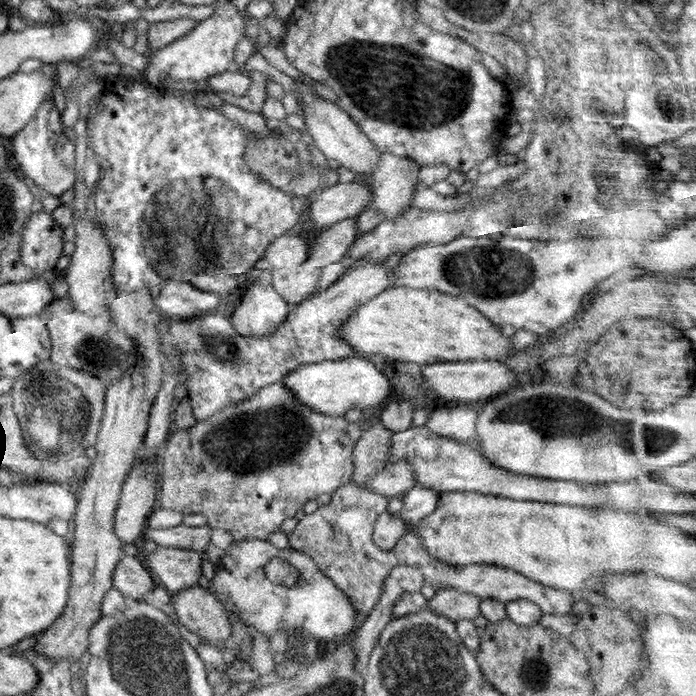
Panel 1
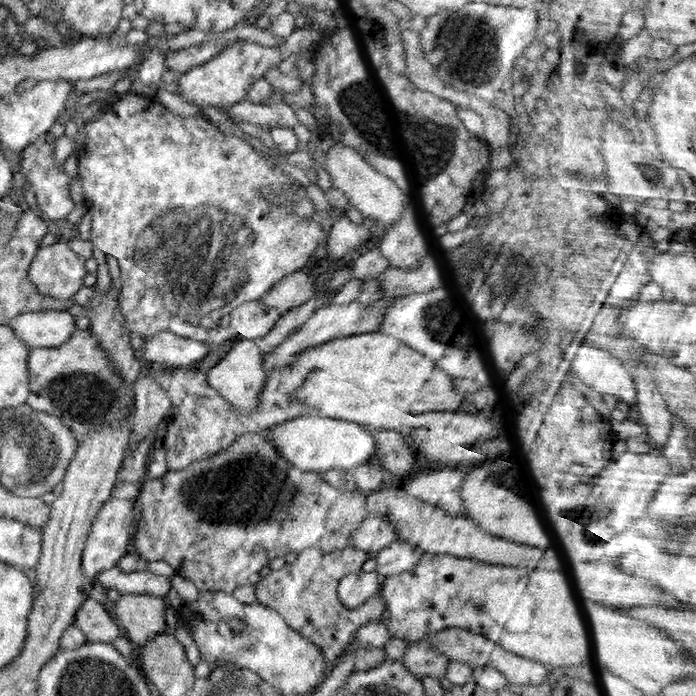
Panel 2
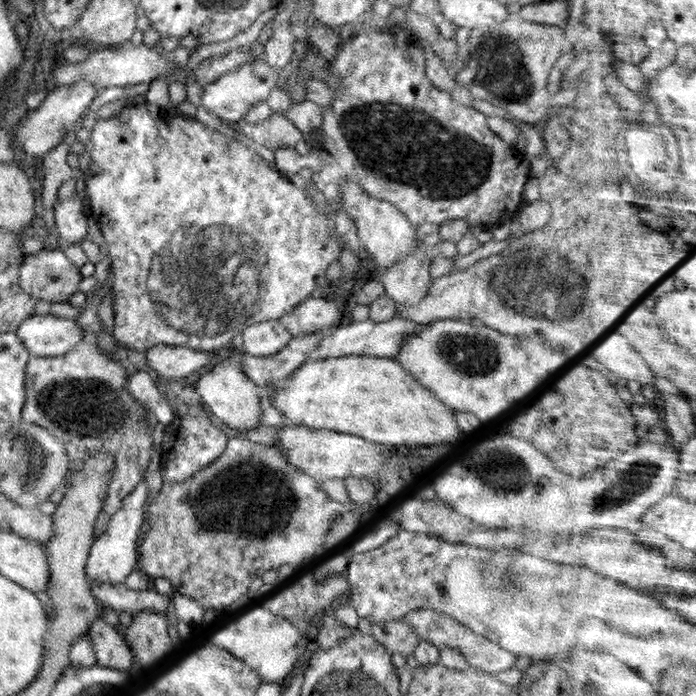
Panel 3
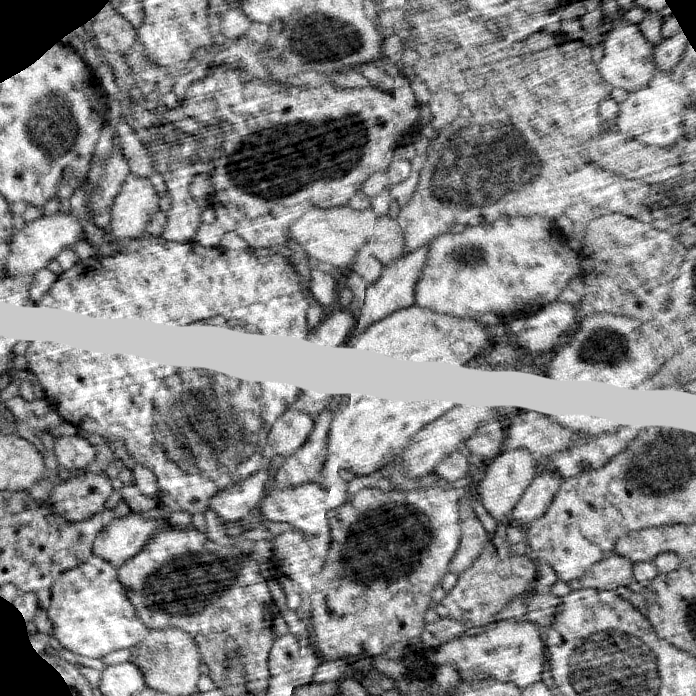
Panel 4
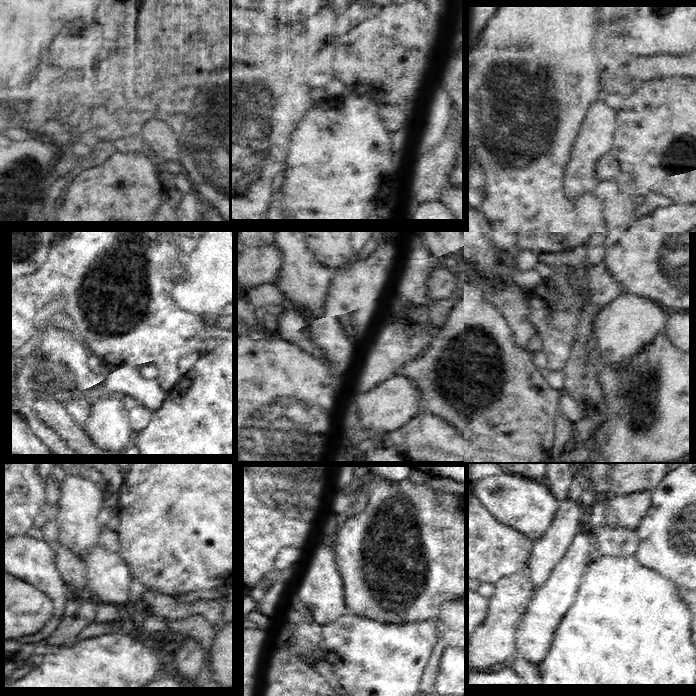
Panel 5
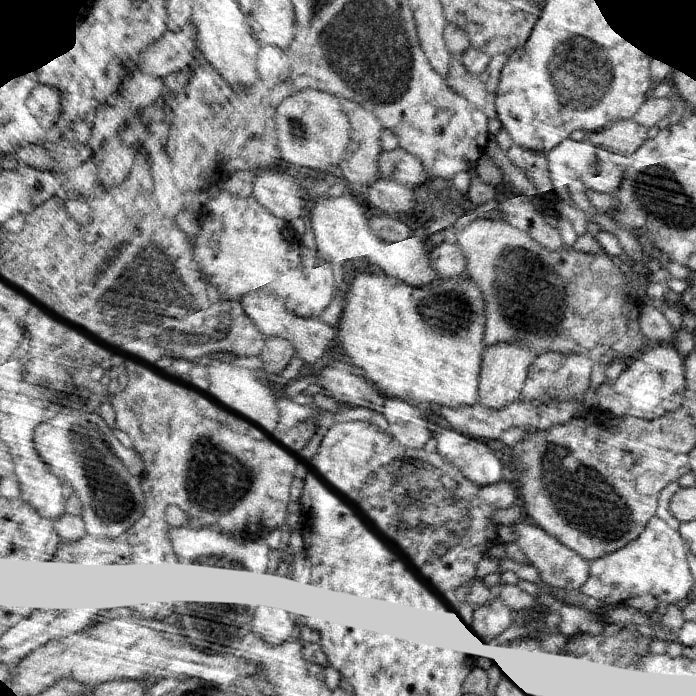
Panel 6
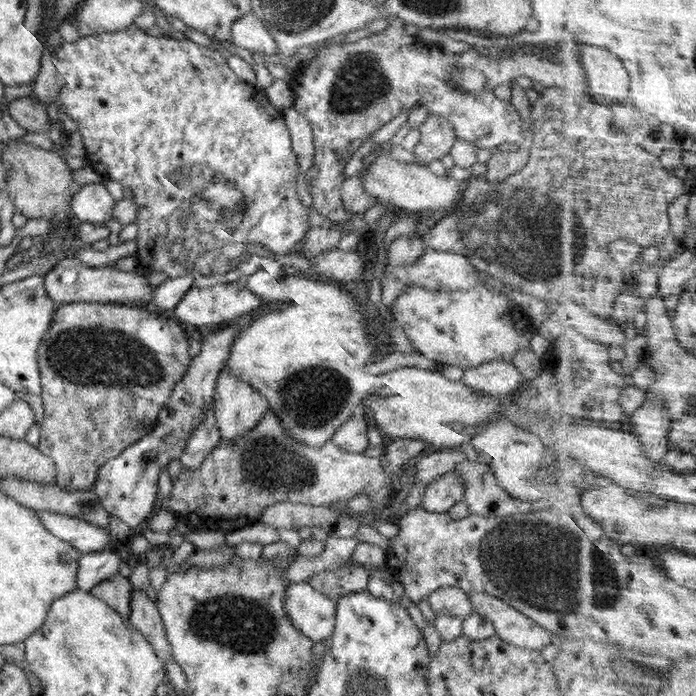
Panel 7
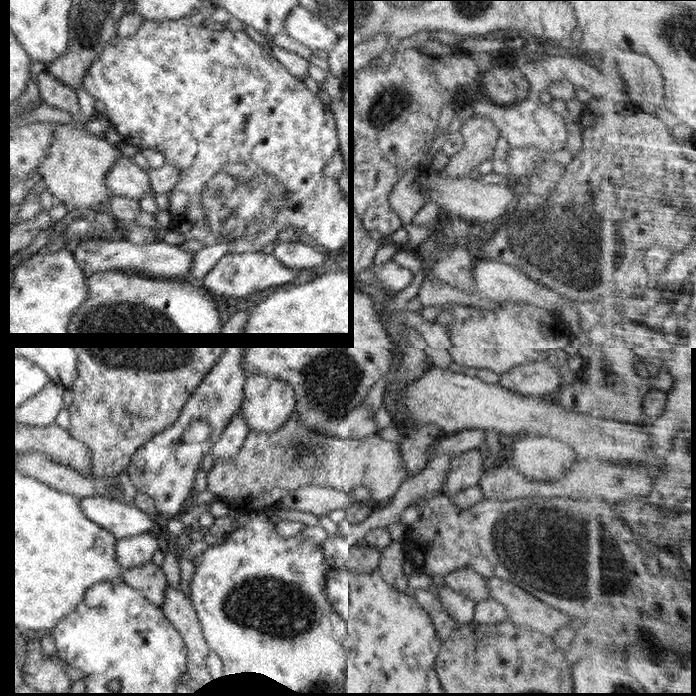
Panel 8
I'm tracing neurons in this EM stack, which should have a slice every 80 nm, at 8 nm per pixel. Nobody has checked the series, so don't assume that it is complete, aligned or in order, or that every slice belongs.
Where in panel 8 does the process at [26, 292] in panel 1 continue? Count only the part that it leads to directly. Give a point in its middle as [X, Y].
[129, 255]

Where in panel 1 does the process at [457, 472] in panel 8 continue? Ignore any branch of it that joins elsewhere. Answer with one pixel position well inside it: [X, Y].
[420, 503]

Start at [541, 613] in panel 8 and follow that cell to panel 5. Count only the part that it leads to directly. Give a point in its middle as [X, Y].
[596, 137]

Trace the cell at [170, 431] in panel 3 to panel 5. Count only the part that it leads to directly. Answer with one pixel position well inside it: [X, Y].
[429, 439]

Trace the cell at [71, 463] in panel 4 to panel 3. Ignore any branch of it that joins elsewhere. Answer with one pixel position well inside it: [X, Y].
[72, 224]

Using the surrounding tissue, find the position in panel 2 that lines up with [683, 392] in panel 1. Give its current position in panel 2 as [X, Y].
[602, 472]

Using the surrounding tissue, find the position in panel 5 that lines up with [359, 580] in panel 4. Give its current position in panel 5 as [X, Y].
[478, 424]

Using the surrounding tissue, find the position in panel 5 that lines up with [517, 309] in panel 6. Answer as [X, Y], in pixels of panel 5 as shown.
[458, 367]

